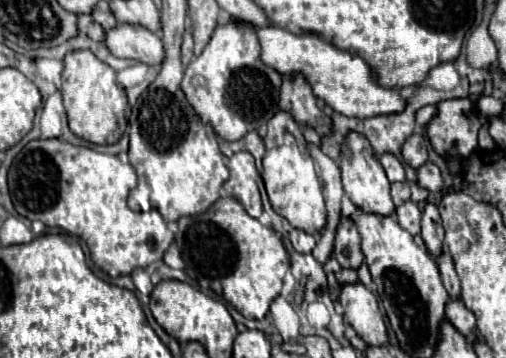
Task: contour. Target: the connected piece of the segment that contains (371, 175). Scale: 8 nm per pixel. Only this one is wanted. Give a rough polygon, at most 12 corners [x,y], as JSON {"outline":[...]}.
{"outline":[[360,133],[342,145],[348,199],[364,213],[394,215],[390,181]]}

